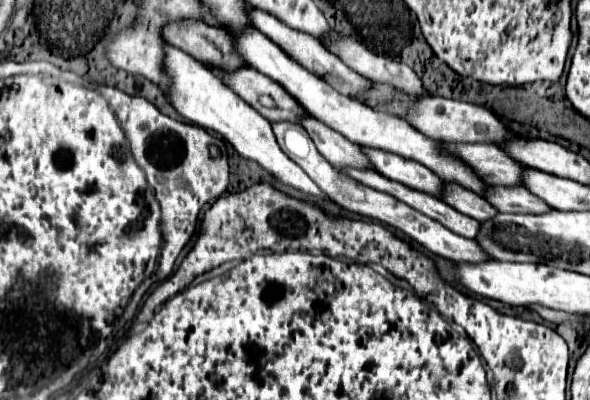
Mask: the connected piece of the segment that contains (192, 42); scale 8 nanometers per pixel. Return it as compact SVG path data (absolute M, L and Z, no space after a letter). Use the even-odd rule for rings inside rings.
M183 20L167 24L163 36L169 44L189 52L189 56L203 64L217 64L217 68L225 68L227 72L247 66L245 60L233 52L233 40L229 40L229 34L203 22Z

